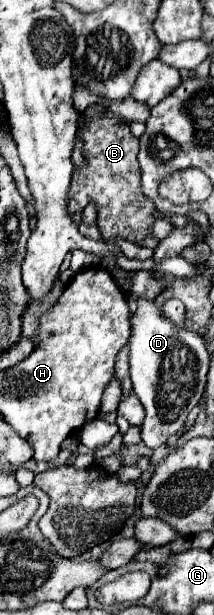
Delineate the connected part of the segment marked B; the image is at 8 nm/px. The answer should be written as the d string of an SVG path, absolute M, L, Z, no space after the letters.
M102 116L102 118L94 118L94 120L84 120L84 118L80 118L82 122L84 122L84 130L80 132L80 136L84 138L84 156L86 156L86 160L88 160L88 166L86 168L82 168L82 170L74 170L74 174L72 174L72 188L70 188L70 200L68 200L68 210L74 214L74 212L82 212L84 210L84 206L92 200L96 206L98 206L98 226L100 226L100 232L102 232L102 238L104 240L114 240L114 238L122 238L122 240L130 240L130 242L134 242L134 244L138 244L138 246L144 246L144 248L156 248L158 244L160 244L160 240L158 238L154 238L154 234L152 234L152 224L156 222L156 206L152 204L152 200L142 192L142 182L140 182L140 168L138 168L138 164L136 164L136 154L138 154L138 138L134 138L132 134L130 134L130 128L128 128L128 124L126 122L122 122L122 120L118 120L118 118L110 118L110 116Z

